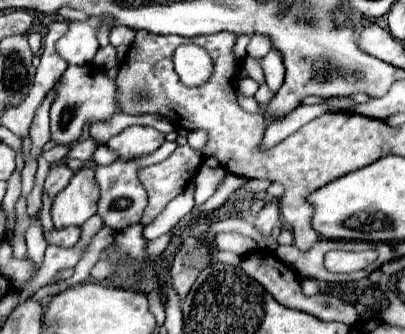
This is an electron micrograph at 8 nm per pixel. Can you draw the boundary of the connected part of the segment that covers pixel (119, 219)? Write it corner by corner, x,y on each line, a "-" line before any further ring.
164,141
162,147
158,147
156,151
152,151
152,155
142,155
138,159
130,159
130,161
114,161
112,165
106,165
106,167
96,167
96,181
100,185
100,201
98,201
98,215
102,217
104,225
114,229
114,231
122,231
124,227
128,225
134,225
134,223
140,223
142,219
142,211
148,203
148,195
146,195
146,189
142,187
142,183
138,181
138,171
148,167
148,165
154,165
154,163
160,163
164,161
172,151
174,151
176,143
170,143
170,141

